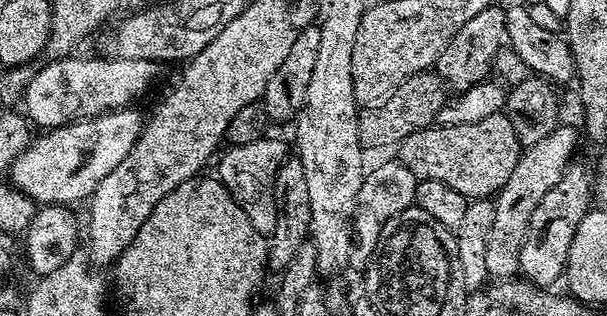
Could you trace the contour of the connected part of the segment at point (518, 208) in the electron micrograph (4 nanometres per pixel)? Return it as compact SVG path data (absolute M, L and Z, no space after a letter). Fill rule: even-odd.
M560 126L548 134L548 138L540 138L540 142L529 145L519 156L516 170L508 174L508 182L493 197L494 221L488 238L488 250L484 250L484 266L487 277L501 282L519 275L518 259L524 246L524 238L528 230L528 222L532 218L532 210L540 206L540 198L560 182L560 178L571 167L575 159L574 151L578 148L580 132L574 128Z

